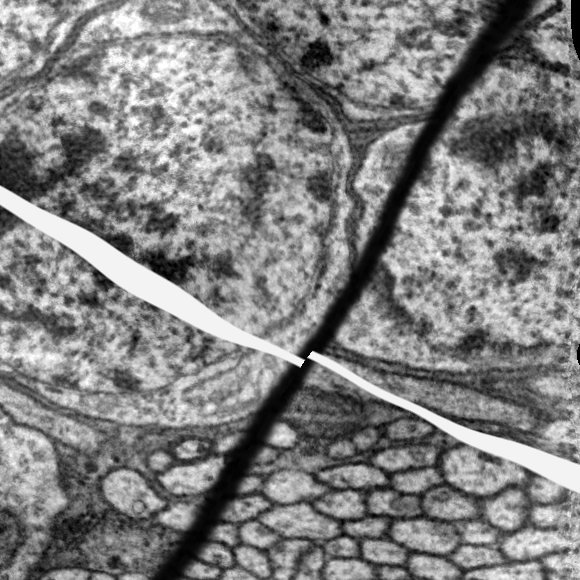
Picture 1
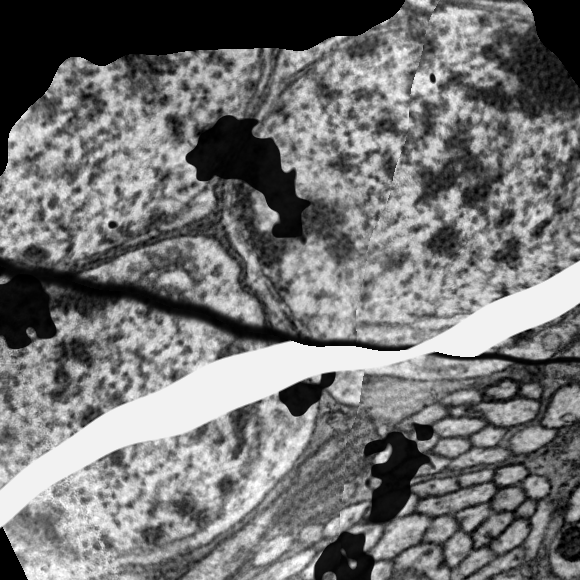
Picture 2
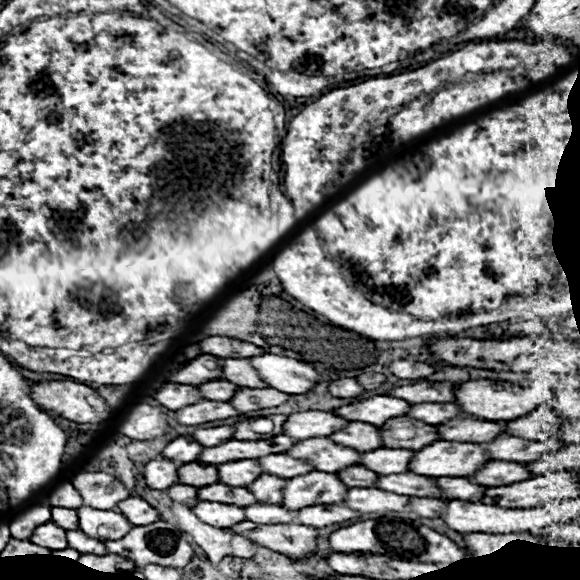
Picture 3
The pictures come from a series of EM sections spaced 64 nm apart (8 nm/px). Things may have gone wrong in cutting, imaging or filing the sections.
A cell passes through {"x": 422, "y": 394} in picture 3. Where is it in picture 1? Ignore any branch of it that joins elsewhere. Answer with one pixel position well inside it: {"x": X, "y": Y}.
{"x": 395, "y": 460}

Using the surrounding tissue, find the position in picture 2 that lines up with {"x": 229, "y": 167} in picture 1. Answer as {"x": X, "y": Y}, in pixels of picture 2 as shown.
{"x": 344, "y": 202}

